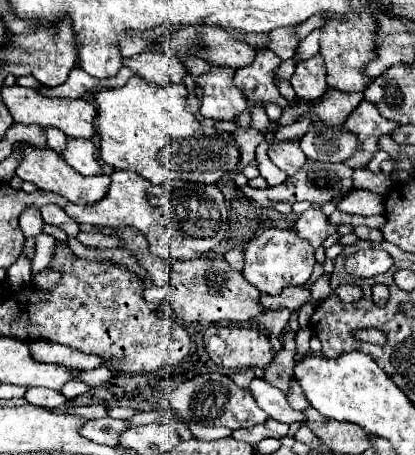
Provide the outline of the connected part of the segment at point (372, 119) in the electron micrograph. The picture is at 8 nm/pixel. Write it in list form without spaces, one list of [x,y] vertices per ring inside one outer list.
[[[363,100],[353,110],[353,114],[347,118],[345,126],[353,134],[357,134],[361,138],[361,144],[363,144],[361,150],[347,160],[347,164],[357,170],[359,166],[367,166],[369,160],[371,160],[371,156],[379,150],[379,138],[383,134],[391,134],[399,124],[389,122],[383,116],[379,116],[379,112],[375,110],[375,106],[371,106],[371,102]]]

